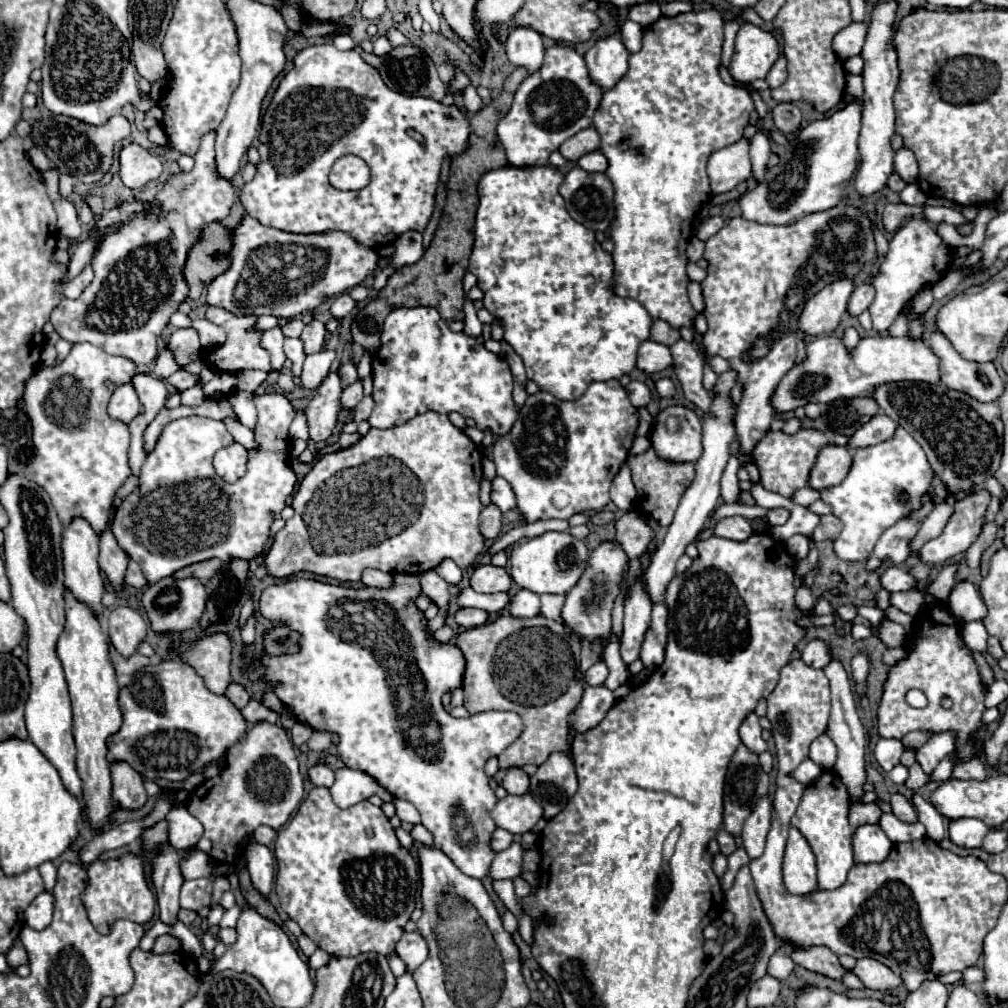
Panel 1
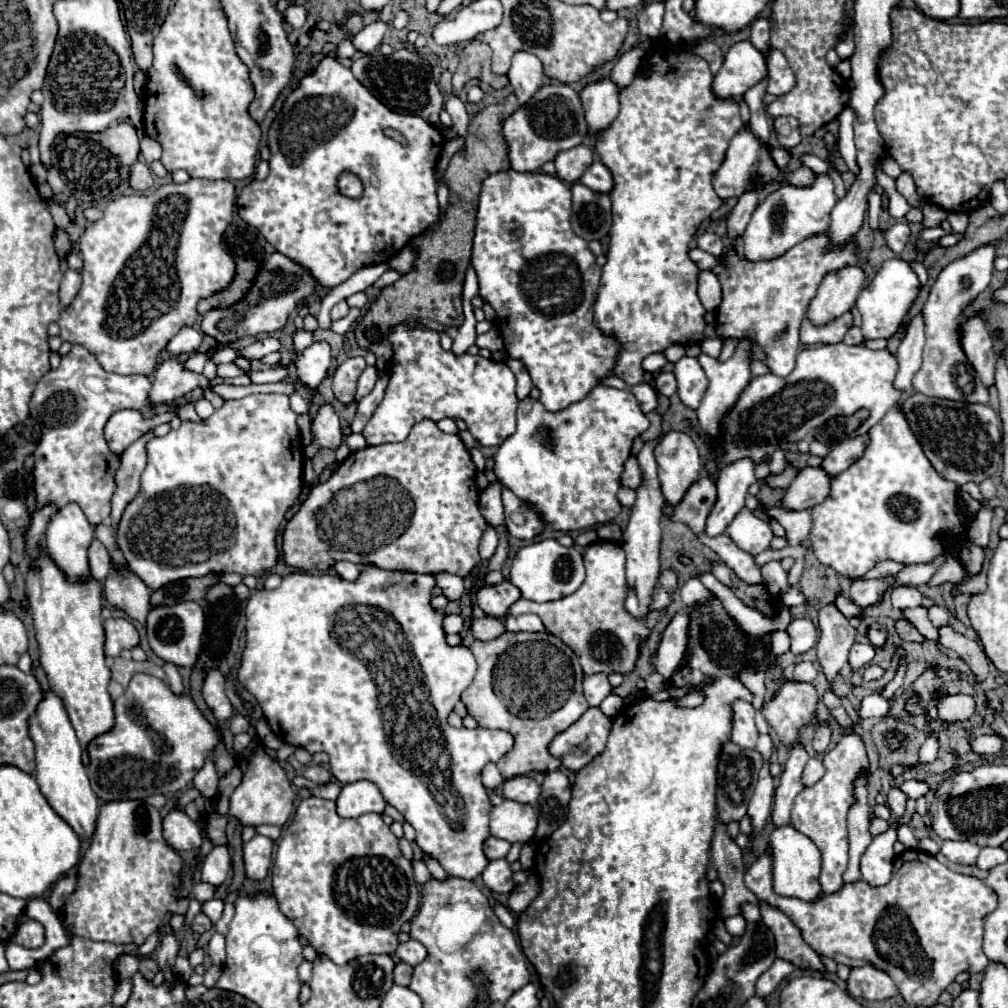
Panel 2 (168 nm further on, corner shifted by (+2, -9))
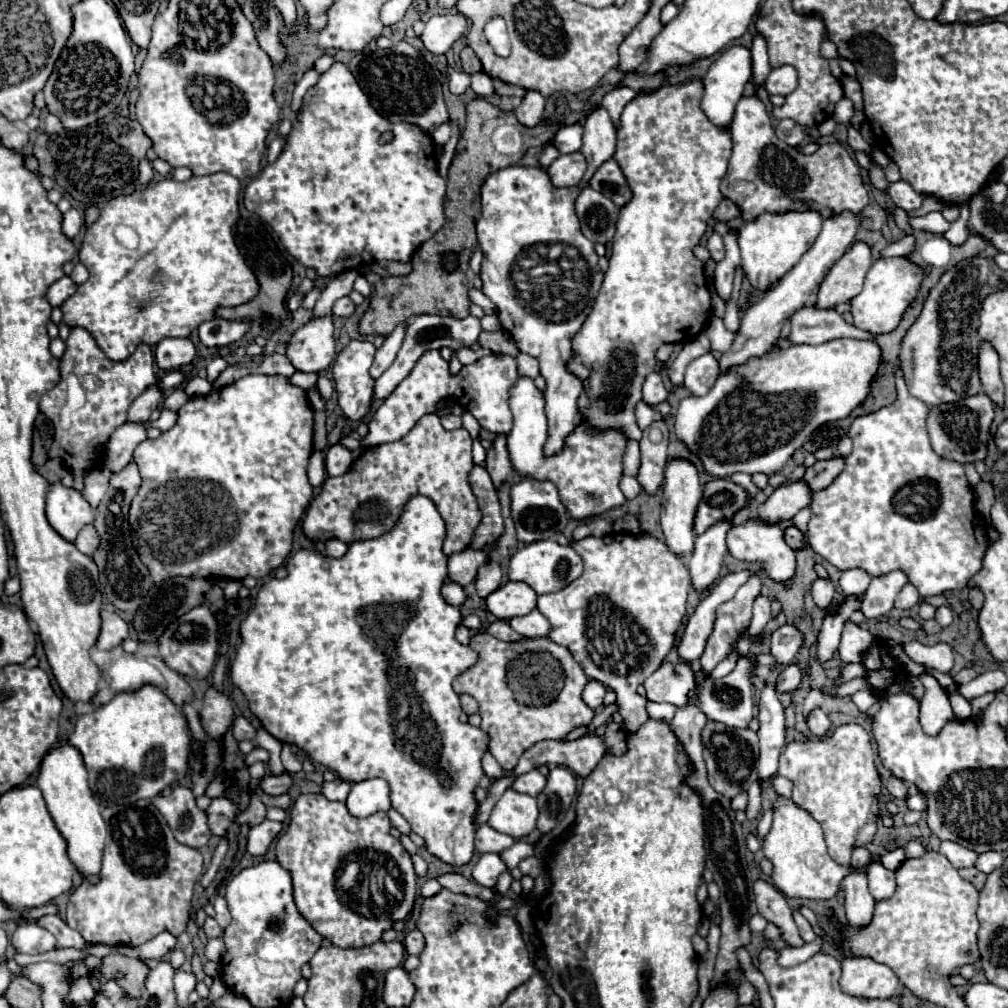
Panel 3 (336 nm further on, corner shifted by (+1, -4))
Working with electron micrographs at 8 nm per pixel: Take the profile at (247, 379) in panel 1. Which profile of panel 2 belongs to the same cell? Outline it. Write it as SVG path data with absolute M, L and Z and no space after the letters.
M169 357L167 361L163 361L153 377L153 389L149 393L149 401L151 405L171 405L175 403L175 399L183 397L185 393L189 393L195 387L205 387L211 383L231 383L235 386L249 385L249 377L241 375L231 379L221 379L216 376L214 379L205 379L203 375L197 375L189 369L185 369L185 363L181 357Z

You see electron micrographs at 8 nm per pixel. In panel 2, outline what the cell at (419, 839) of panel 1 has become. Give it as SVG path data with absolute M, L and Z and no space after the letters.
M425 855L423 857L423 861L425 861L425 865L427 865L427 869L429 869L429 873L435 877L435 879L445 879L447 877L447 873L445 873L445 869L433 859L433 857L429 857L429 855Z

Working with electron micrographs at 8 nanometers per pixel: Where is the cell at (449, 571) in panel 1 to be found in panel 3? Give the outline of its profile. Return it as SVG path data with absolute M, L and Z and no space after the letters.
M464 550L456 552L448 558L448 576L452 582L458 582L460 586L466 586L474 580L480 564L484 564L490 558L488 552L476 552L476 550Z

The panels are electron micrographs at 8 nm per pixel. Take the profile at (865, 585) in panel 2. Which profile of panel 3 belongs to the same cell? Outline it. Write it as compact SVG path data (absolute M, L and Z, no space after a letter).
M854 600L854 602L846 602L836 616L830 616L830 618L824 618L824 624L822 628L818 630L818 636L816 636L816 662L826 662L834 656L834 652L838 650L838 644L840 644L840 634L842 634L842 628L844 628L844 620L854 612L858 610L862 604L862 600Z

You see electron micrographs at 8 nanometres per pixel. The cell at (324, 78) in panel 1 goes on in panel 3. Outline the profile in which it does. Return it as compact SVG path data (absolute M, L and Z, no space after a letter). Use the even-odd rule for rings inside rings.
M332 64L332 68L328 72L324 72L318 80L316 86L312 86L306 96L304 96L304 106L298 114L298 118L294 120L294 128L288 134L286 140L286 148L284 152L278 156L276 162L268 164L248 186L244 192L244 206L250 212L256 212L266 224L272 226L272 230L280 236L280 242L284 244L284 248L306 268L314 268L320 276L332 276L332 274L340 274L342 270L362 270L366 264L372 262L380 262L380 260L392 260L392 262L410 262L412 254L426 242L430 240L442 226L444 226L444 194L446 194L446 180L438 174L438 154L436 154L436 146L432 142L432 138L420 130L414 124L392 124L386 118L382 118L368 102L366 94L360 90L358 82L354 80L352 72L348 70L346 64ZM392 132L394 138L388 144L382 144L380 138L382 134Z

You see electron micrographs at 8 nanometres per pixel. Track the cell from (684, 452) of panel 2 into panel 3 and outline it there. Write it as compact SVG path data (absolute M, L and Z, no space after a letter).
M672 460L666 466L666 482L664 482L664 500L662 500L662 530L666 538L666 546L680 560L688 558L694 548L694 516L696 508L702 500L702 486L698 480L696 468L688 460Z

